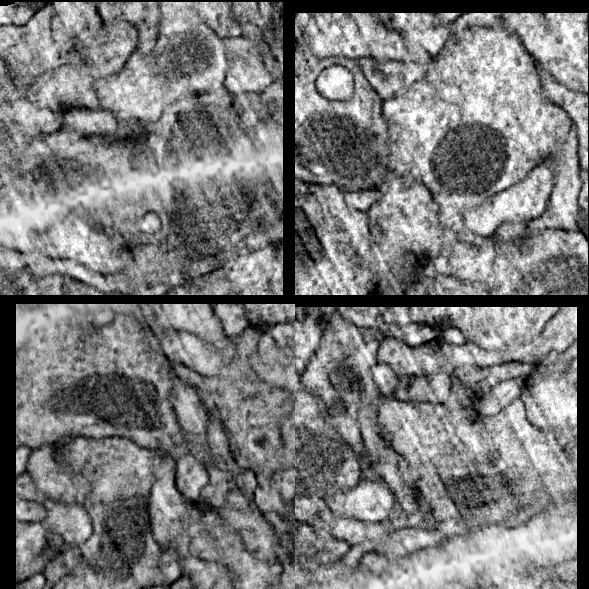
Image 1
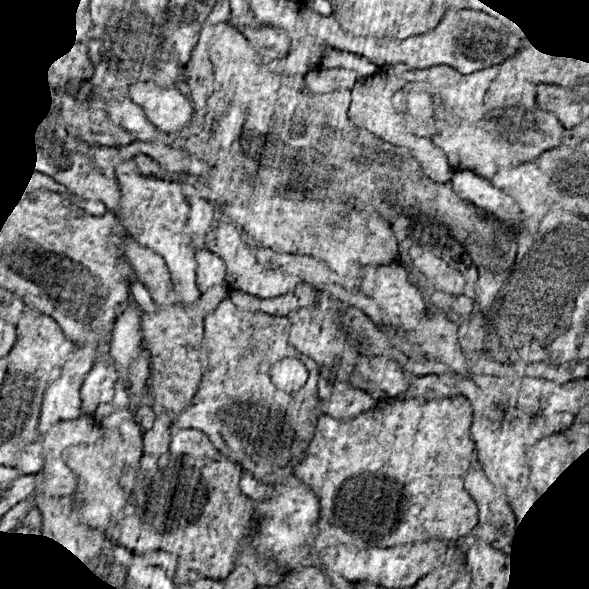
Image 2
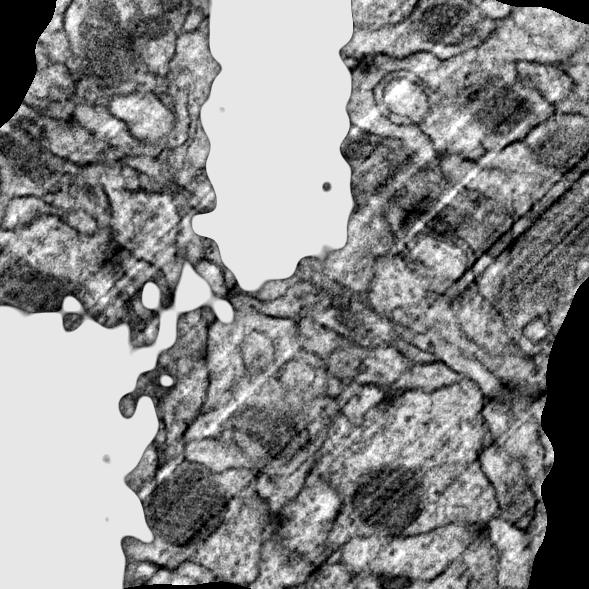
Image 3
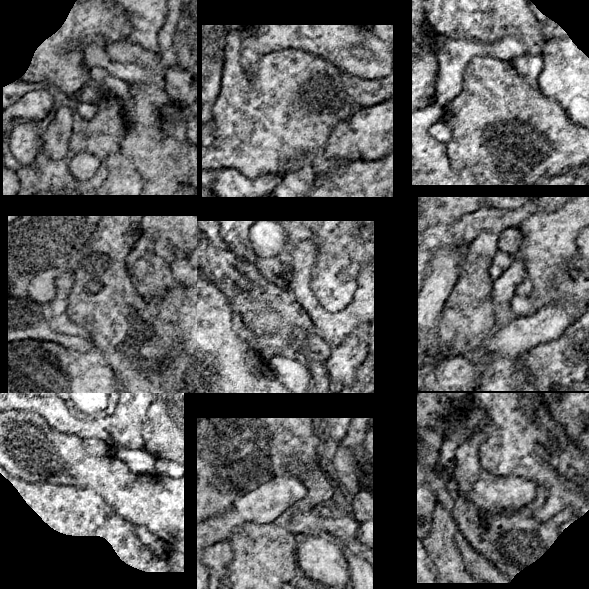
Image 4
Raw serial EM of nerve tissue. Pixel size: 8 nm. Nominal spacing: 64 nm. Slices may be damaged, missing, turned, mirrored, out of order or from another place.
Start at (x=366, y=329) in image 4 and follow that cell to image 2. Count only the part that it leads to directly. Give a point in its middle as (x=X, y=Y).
(x=212, y=269)

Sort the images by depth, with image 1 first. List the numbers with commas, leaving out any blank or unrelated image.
1, 2, 3, 4

